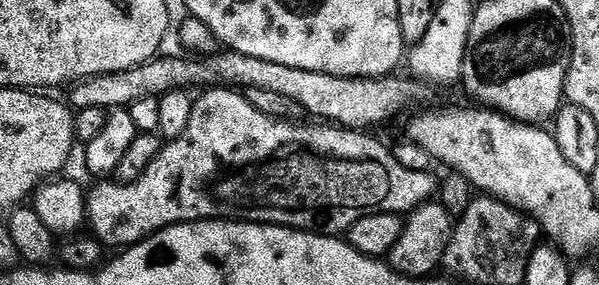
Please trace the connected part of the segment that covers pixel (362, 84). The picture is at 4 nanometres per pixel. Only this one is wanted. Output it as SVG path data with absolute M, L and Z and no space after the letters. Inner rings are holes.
M220 50L209 58L185 58L164 56L147 60L144 64L130 70L122 70L105 76L93 76L90 80L81 80L71 89L73 109L81 108L118 108L131 109L134 102L142 98L159 98L167 92L181 90L204 90L209 86L231 86L236 90L257 87L282 94L285 98L304 108L310 117L321 116L321 121L353 130L374 130L379 124L395 118L404 112L416 100L417 85L411 79L399 80L393 74L387 78L374 80L351 80L346 76L330 76L321 72L307 72L290 66L278 66L276 62L266 62L260 58L247 56L241 52ZM188 59L188 60L183 60ZM412 84L413 85L412 85Z

